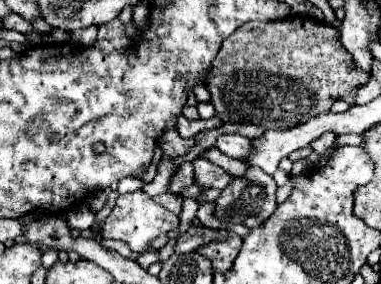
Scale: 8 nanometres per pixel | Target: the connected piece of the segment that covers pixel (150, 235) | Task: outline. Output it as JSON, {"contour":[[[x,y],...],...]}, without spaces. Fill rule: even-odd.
{"contour":[[[140,189],[134,193],[126,193],[126,195],[118,195],[116,199],[116,207],[112,209],[112,213],[106,217],[104,225],[102,225],[102,235],[104,239],[120,239],[124,243],[128,243],[128,247],[136,253],[144,253],[150,251],[150,243],[158,237],[158,235],[166,235],[170,233],[174,227],[178,227],[178,217],[174,213],[170,213],[168,209],[164,209],[162,205],[156,205],[152,201],[152,197],[144,195]]]}

